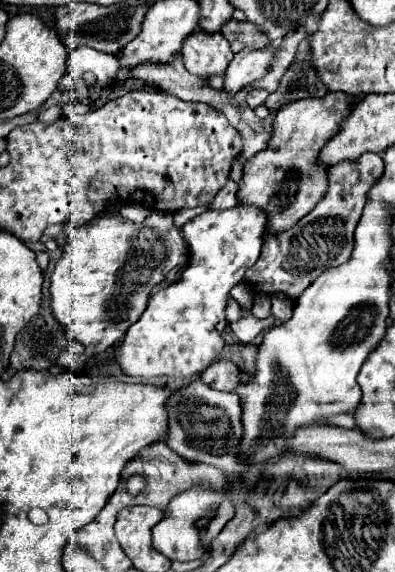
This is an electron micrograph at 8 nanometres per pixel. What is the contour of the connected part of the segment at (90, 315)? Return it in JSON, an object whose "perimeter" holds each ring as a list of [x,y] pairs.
{"perimeter":[[[154,211],[144,221],[144,225],[132,223],[118,213],[96,217],[86,225],[82,225],[76,233],[72,233],[72,237],[69,237],[62,248],[62,255],[50,277],[52,315],[86,347],[88,355],[102,353],[114,343],[118,343],[126,335],[128,327],[136,323],[136,319],[140,319],[152,289],[160,281],[164,281],[166,273],[186,263],[188,263],[188,243],[184,235],[174,227],[172,215]]]}

